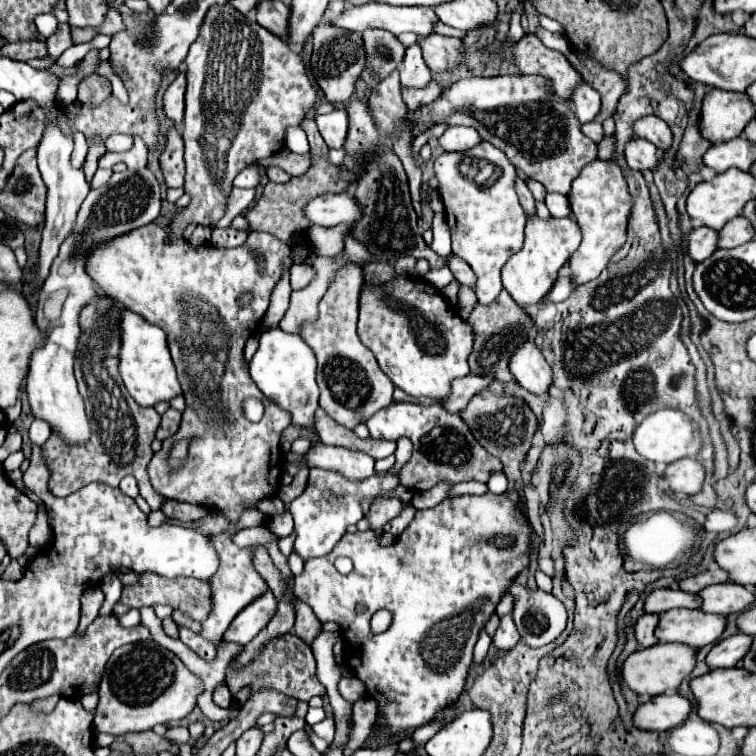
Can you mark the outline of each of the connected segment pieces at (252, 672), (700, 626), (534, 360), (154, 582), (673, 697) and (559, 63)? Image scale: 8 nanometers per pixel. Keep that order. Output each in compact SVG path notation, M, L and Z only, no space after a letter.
M296 634L278 636L278 640L272 640L264 652L244 670L226 672L226 684L232 694L236 694L242 686L252 686L252 692L258 688L276 688L278 692L292 696L296 700L308 702L312 696L324 696L326 688L316 678L316 660L308 644L304 644Z
M668 610L660 614L656 636L660 642L682 642L692 648L716 644L726 630L726 618L702 610Z
M526 340L510 360L510 372L516 382L532 394L546 394L552 386L552 368L546 364L542 352L534 342Z
M146 572L140 574L136 584L122 586L120 602L124 602L124 606L128 606L128 608L153 607L155 604L172 606L174 610L188 614L192 620L202 622L208 618L208 612L212 610L212 592L210 592L210 584L206 580L192 580L192 578L168 580L164 576L156 576L154 573Z
M660 694L640 704L634 712L634 724L642 730L668 732L686 722L692 704L682 694Z
M524 36L514 46L514 60L520 74L538 74L552 82L554 94L562 100L570 100L576 84L582 84L580 72L572 68L564 54L546 48L536 36Z

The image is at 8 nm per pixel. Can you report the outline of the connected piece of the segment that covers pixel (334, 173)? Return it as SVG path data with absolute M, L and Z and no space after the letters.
M304 120L300 126L306 132L308 142L310 142L312 166L308 168L306 174L302 174L298 178L292 178L288 184L274 184L274 182L270 182L264 188L264 194L260 196L260 200L254 204L254 208L248 210L250 230L268 232L268 234L276 236L278 240L288 242L288 246L292 248L294 254L302 254L302 252L310 250L310 244L308 244L308 228L312 226L312 222L304 216L304 206L312 198L316 198L320 194L326 194L326 192L344 192L344 190L348 190L348 188L354 186L354 182L348 184L348 180L340 180L342 168L340 166L334 166L328 160L328 146L324 144L324 140L322 140L322 136L320 136L320 132L316 128L316 122L314 120Z

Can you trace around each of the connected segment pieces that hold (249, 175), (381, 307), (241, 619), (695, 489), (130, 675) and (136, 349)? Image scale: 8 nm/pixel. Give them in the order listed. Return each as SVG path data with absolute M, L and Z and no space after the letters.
M244 168L236 180L234 180L234 186L240 186L240 188L256 188L260 184L260 178L266 174L266 168Z
M396 276L392 282L386 282L382 286L364 284L360 294L358 336L374 352L380 368L390 376L394 386L402 388L414 398L430 398L442 402L448 398L450 382L470 374L468 356L472 352L472 326L464 324L454 306L442 298L442 294L424 278L406 280L402 276Z
M272 590L264 592L264 596L258 596L254 604L248 604L236 620L232 620L230 628L224 632L224 640L228 642L238 642L246 646L276 614L276 598L272 596Z
M682 458L672 462L666 472L666 484L674 494L698 494L702 490L702 482L704 482L704 466L700 466L698 460L694 458Z
M152 638L126 644L114 652L104 668L94 728L96 732L122 736L126 732L152 730L156 724L176 722L194 710L202 692L202 680L194 676L176 654L162 648Z
M124 310L122 314L122 350L120 350L120 376L130 392L130 396L140 406L154 406L158 402L168 402L174 396L182 394L174 362L168 352L166 334L158 328L146 322L142 316Z

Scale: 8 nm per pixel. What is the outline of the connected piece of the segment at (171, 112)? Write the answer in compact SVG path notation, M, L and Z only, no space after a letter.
M180 72L176 80L164 92L164 114L180 128L184 116L184 92L186 92L186 76Z

